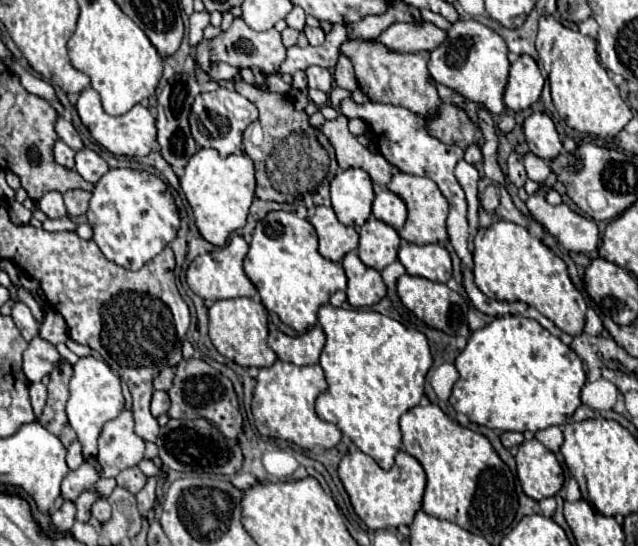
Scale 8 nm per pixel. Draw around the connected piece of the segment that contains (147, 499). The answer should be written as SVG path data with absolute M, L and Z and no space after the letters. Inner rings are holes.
M155 476L149 478L147 486L143 488L143 492L139 492L135 498L137 498L137 506L139 506L139 512L141 516L147 516L147 512L155 506Z

